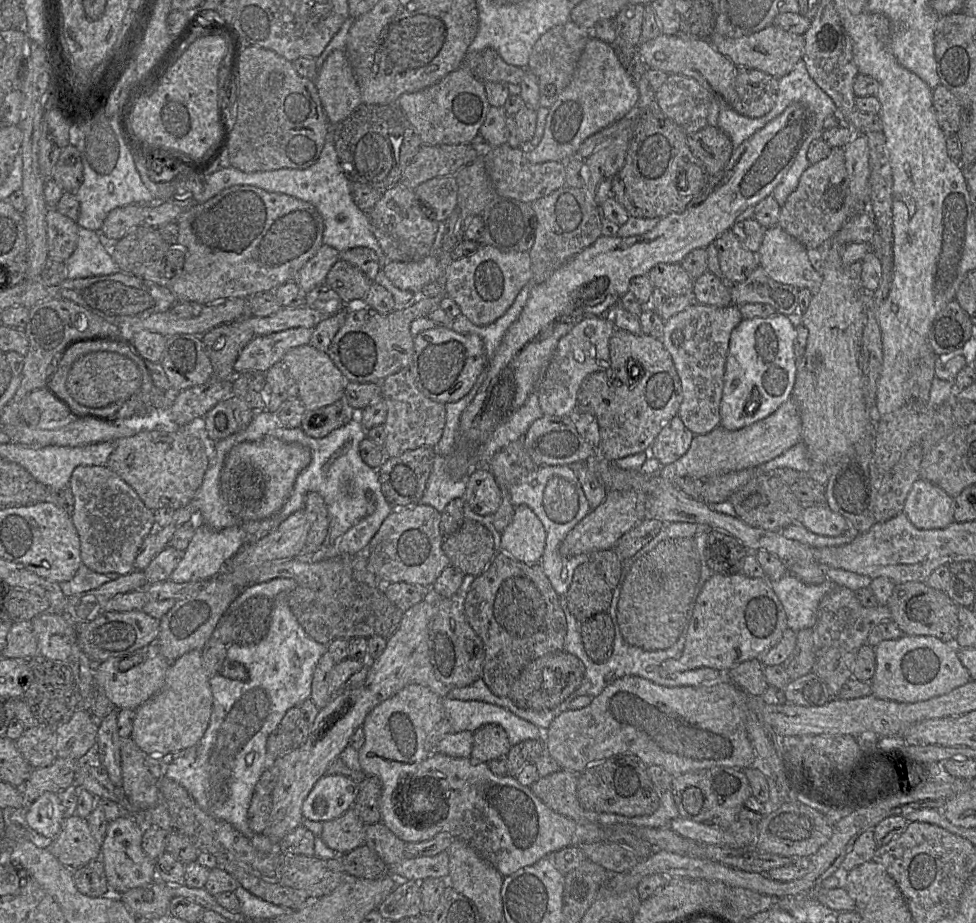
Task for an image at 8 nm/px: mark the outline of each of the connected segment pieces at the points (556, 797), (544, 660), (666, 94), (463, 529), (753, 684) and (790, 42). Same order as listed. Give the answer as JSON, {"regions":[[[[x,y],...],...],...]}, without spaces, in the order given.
{"regions":[[[[558,770],[539,777],[531,786],[533,794],[554,812],[578,823],[589,823],[584,819],[584,809],[576,795],[578,774]]],[[[556,651],[529,663],[514,681],[507,697],[524,710],[548,711],[562,703],[581,684],[585,667],[576,656],[566,651]]],[[[668,74],[661,87],[655,91],[655,99],[662,113],[681,127],[687,135],[707,126],[708,109],[713,97],[694,78],[681,74]]],[[[469,518],[454,533],[444,536],[442,549],[450,565],[473,576],[483,573],[496,554],[491,532]]],[[[751,659],[731,668],[724,677],[748,694],[761,696],[769,686],[763,668],[759,659]]],[[[775,25],[739,38],[728,38],[713,32],[708,38],[714,48],[726,56],[736,67],[760,70],[776,79],[792,71],[795,64],[802,59],[804,52],[804,36],[787,32]]]]}

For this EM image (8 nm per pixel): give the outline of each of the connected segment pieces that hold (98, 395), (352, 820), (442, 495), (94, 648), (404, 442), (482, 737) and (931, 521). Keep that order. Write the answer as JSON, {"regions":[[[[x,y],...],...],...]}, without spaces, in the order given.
{"regions":[[[[94,352],[79,358],[67,376],[67,389],[71,397],[81,405],[92,408],[113,404],[122,407],[141,385],[142,376],[136,364],[114,352]]],[[[351,807],[340,817],[323,822],[319,837],[337,855],[342,855],[365,844],[366,824]]],[[[436,455],[419,503],[432,506],[439,512],[442,512],[450,501],[463,498],[467,488],[467,478],[453,479],[450,476],[447,458]]],[[[142,610],[105,611],[90,622],[77,624],[77,645],[94,665],[110,658],[124,656],[154,643],[160,630],[160,620]]],[[[409,369],[386,377],[381,383],[381,398],[387,406],[384,422],[385,442],[382,449],[386,457],[396,457],[407,450],[435,447],[440,441],[446,423],[445,405],[423,395],[416,387]]],[[[485,724],[473,733],[469,759],[472,764],[487,763],[510,750],[505,730],[497,724]]],[[[919,478],[907,495],[903,513],[917,529],[944,529],[954,522],[953,498],[940,487]]]]}

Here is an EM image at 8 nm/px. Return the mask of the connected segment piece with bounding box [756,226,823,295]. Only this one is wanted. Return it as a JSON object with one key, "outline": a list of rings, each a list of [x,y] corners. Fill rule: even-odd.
{"outline":[[[779,226],[765,230],[756,255],[759,266],[779,283],[809,289],[812,295],[822,284],[822,274],[812,267],[805,246]]]}

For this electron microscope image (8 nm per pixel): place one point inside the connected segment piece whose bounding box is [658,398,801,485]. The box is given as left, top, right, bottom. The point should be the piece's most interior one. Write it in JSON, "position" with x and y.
{"position":[720,451]}

